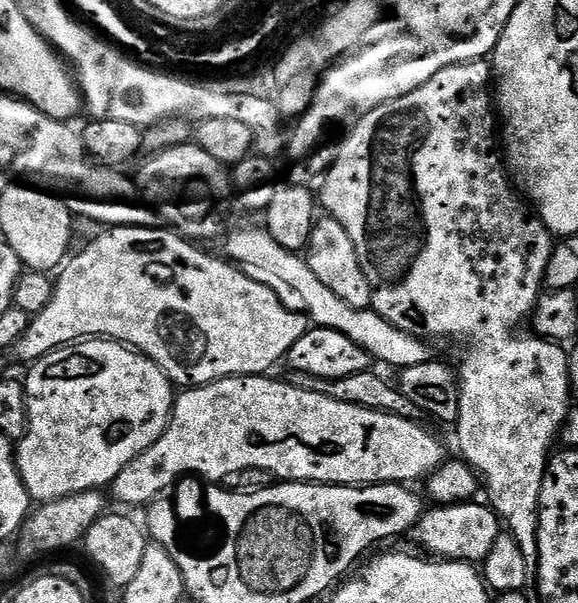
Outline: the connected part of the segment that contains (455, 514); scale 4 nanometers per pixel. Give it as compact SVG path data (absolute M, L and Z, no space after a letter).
M477 502L430 506L421 516L421 520L413 526L411 539L422 547L420 550L426 556L450 563L484 564L487 553L495 549L495 541L499 541L503 533L503 524L500 515L493 510L492 506Z

